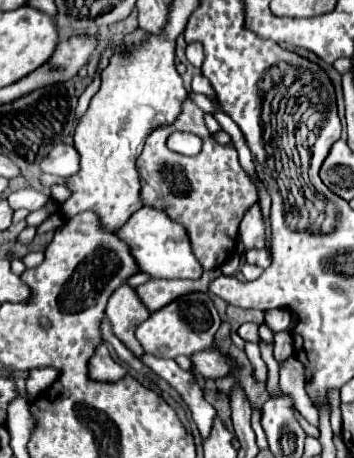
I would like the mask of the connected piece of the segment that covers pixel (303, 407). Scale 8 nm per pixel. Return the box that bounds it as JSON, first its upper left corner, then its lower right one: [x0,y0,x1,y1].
[279,355,319,427]

